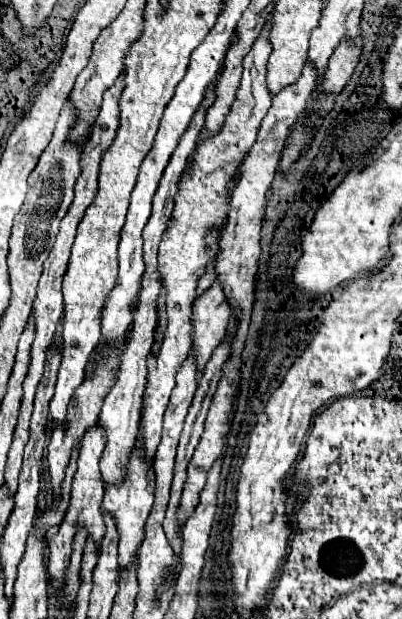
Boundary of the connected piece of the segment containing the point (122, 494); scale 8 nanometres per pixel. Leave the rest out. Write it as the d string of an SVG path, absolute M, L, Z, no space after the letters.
M135 452L131 454L131 460L127 464L127 480L121 486L105 488L101 512L111 514L119 532L119 574L125 572L127 566L131 566L137 560L137 550L139 544L143 542L145 522L153 504L153 488L155 488L155 478L151 472L151 464L143 464L143 456L135 456Z

